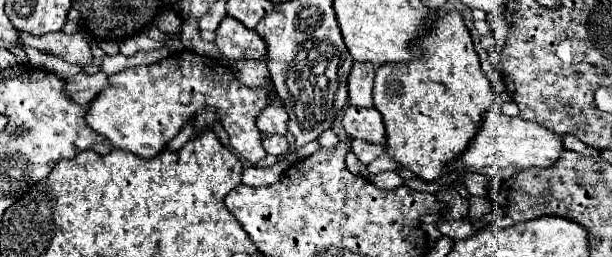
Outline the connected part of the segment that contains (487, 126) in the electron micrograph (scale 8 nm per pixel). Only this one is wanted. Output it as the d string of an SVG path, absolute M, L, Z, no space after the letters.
M488 110L482 118L482 124L480 124L474 140L460 154L458 162L468 172L476 172L480 168L488 168L488 166L512 166L516 170L530 168L530 166L546 168L546 166L552 166L560 158L562 150L564 150L562 138L558 134L550 132L548 128L534 124L534 122L526 122L518 116L510 118L502 112Z

